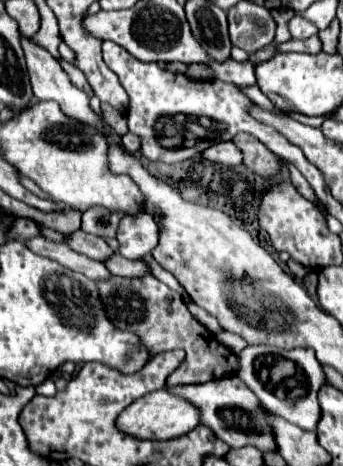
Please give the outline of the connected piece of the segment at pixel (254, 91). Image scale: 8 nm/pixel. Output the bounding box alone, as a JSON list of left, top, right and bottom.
[242,86,282,116]

